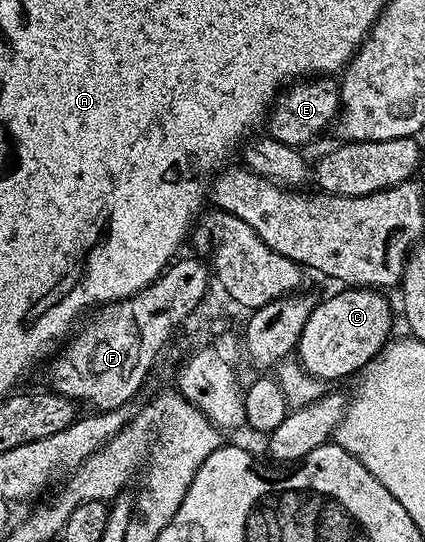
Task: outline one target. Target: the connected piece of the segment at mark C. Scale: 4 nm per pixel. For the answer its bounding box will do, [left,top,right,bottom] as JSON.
[295,287,392,381]

